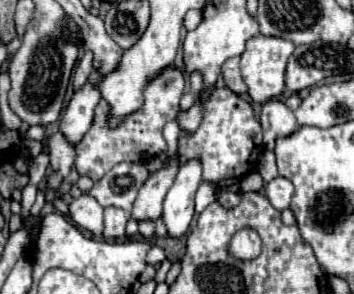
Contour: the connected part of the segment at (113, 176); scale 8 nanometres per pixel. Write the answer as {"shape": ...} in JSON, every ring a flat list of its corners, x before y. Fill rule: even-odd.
{"shape":[[121,162,113,166,95,186,89,190,89,194,101,204,101,206,117,206,125,212,131,212,135,196,139,186,147,180,149,170,145,164,127,164]]}

